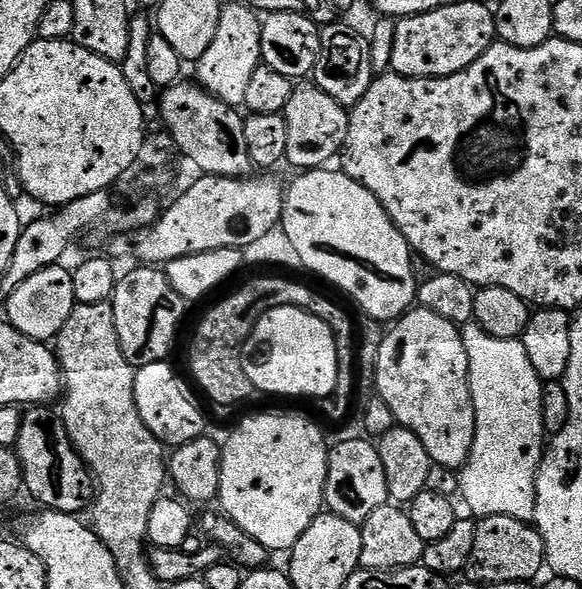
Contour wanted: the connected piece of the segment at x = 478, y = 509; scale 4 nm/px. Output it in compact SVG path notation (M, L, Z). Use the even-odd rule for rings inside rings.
M476 323L461 326L462 338L464 339L464 351L468 351L468 363L470 364L470 390L472 391L472 403L474 404L474 414L476 415L476 435L472 443L472 451L468 455L465 465L458 473L459 494L461 499L466 500L466 505L475 513L475 518L491 517L492 515L508 515L512 519L533 522L534 508L536 507L536 479L538 478L538 464L542 462L544 452L544 441L542 437L546 433L546 428L542 422L542 386L544 382L536 375L536 367L528 360L528 351L524 351L521 340L496 339L490 337Z

